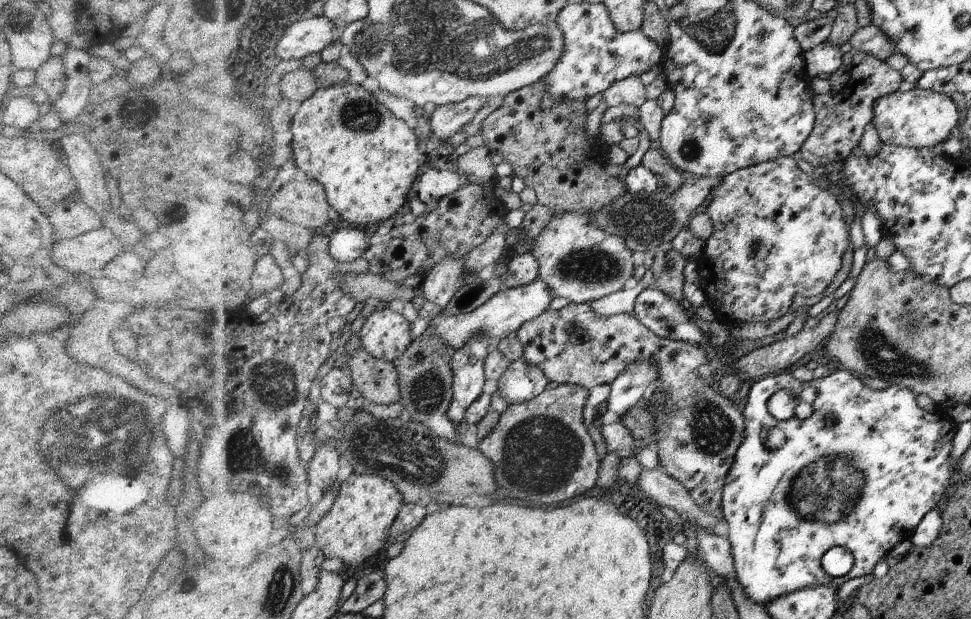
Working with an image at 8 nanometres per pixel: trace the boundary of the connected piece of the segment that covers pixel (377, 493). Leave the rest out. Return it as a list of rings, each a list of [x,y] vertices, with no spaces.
[[[354,473],[342,484],[334,507],[315,528],[316,544],[327,558],[341,558],[350,566],[362,566],[389,547],[388,534],[405,505],[397,484],[380,475]]]

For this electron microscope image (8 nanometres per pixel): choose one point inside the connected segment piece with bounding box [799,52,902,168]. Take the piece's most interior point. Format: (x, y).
(840, 119)

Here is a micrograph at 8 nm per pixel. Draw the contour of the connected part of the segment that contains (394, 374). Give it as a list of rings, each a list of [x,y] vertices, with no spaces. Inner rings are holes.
[[[366,348],[354,351],[352,368],[349,370],[356,388],[360,389],[374,405],[393,405],[402,398],[398,363],[379,359]]]

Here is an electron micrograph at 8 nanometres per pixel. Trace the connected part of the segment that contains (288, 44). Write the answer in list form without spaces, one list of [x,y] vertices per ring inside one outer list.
[[[326,15],[296,21],[286,29],[275,52],[282,60],[292,58],[302,60],[310,54],[320,54],[336,41],[334,38],[336,27],[339,26]]]

